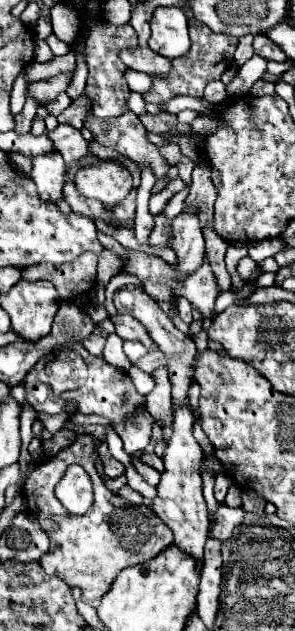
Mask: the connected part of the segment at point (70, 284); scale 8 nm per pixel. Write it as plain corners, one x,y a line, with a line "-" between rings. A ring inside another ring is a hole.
84,252
78,260
62,266
52,264
36,264
22,270
22,280
50,280
62,300
74,300
86,296
96,286
96,264
98,254

